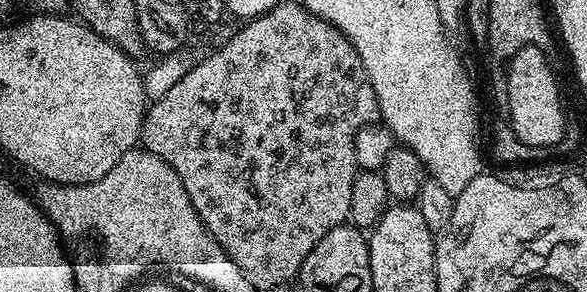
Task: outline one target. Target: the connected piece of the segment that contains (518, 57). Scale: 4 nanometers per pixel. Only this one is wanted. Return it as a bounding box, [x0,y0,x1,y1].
[508,48,560,148]

